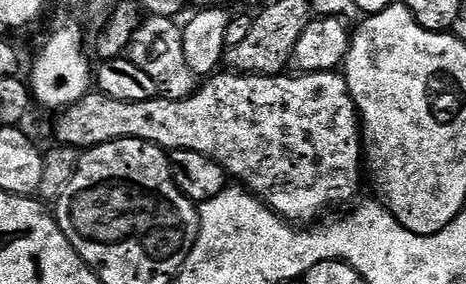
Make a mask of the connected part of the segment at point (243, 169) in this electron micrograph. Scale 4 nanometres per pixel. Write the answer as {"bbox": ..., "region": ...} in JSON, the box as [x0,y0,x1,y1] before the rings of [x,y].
{"bbox":[54,71,364,225],"region":[[[321,71],[320,73],[312,73],[304,75],[301,73],[283,73],[281,75],[239,75],[237,73],[215,74],[213,77],[207,78],[205,82],[199,86],[193,95],[189,95],[187,99],[168,99],[159,97],[152,101],[116,101],[112,97],[101,93],[91,93],[83,97],[80,101],[76,101],[72,106],[65,108],[61,112],[62,115],[55,125],[54,131],[58,134],[57,142],[68,147],[77,147],[85,149],[87,147],[95,147],[96,145],[104,145],[108,141],[116,141],[117,139],[143,139],[149,143],[154,143],[163,149],[170,151],[179,151],[180,149],[192,149],[196,153],[204,153],[208,157],[212,157],[219,165],[226,170],[227,176],[234,175],[239,184],[246,190],[254,192],[270,210],[281,215],[283,219],[295,225],[310,225],[319,218],[317,217],[321,211],[329,209],[333,203],[350,203],[355,202],[354,194],[358,191],[362,179],[364,183],[364,144],[362,142],[362,121],[358,117],[358,110],[354,104],[352,93],[346,84],[345,74],[338,71]]]}

